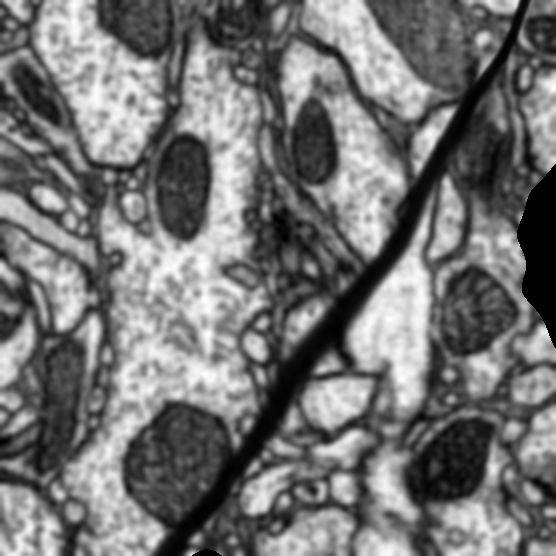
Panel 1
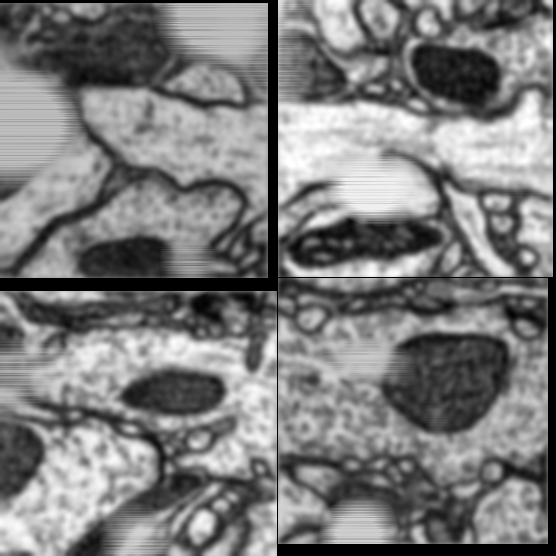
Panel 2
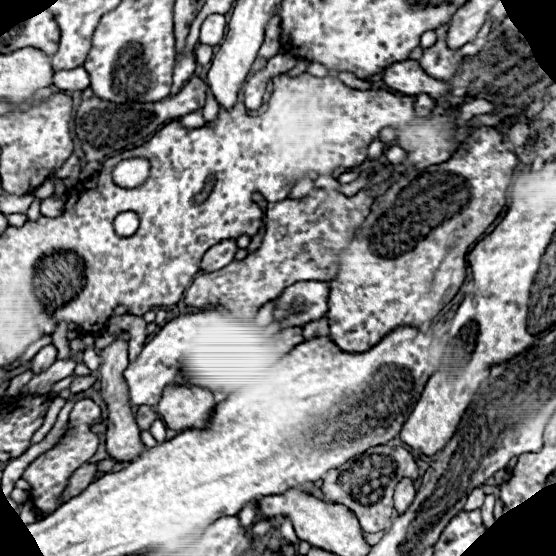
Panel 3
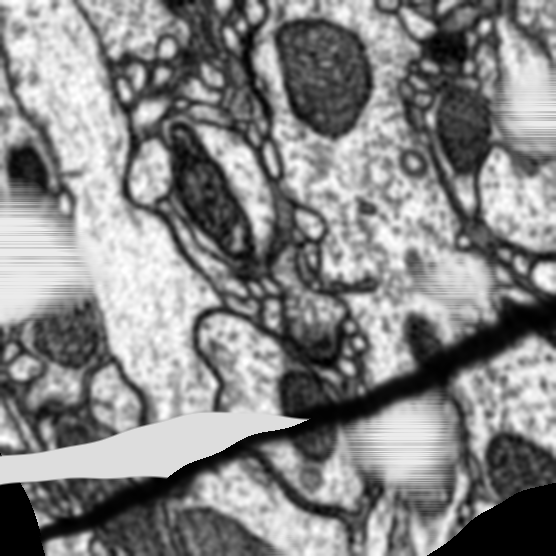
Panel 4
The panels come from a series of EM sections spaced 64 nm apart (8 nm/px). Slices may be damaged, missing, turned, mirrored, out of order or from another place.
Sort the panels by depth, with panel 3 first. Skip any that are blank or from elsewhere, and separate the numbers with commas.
3, 4, 2, 1

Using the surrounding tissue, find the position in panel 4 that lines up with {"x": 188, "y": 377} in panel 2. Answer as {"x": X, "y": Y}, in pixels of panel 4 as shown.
{"x": 407, "y": 341}

